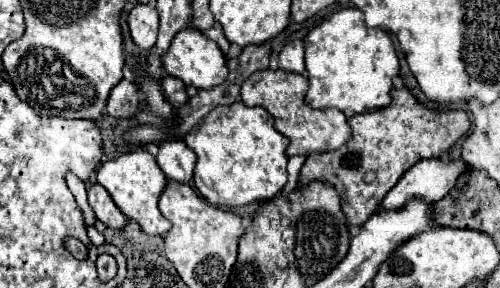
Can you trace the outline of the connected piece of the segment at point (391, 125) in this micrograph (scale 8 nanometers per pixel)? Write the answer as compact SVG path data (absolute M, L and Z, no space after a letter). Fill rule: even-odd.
M394 88L388 108L354 114L350 128L352 140L340 150L308 156L300 170L298 184L306 186L316 180L334 184L342 196L342 212L348 226L362 226L410 166L422 158L442 158L450 146L470 130L470 120L462 110L430 110L422 106L408 88ZM368 174L374 174L372 182L366 182Z

